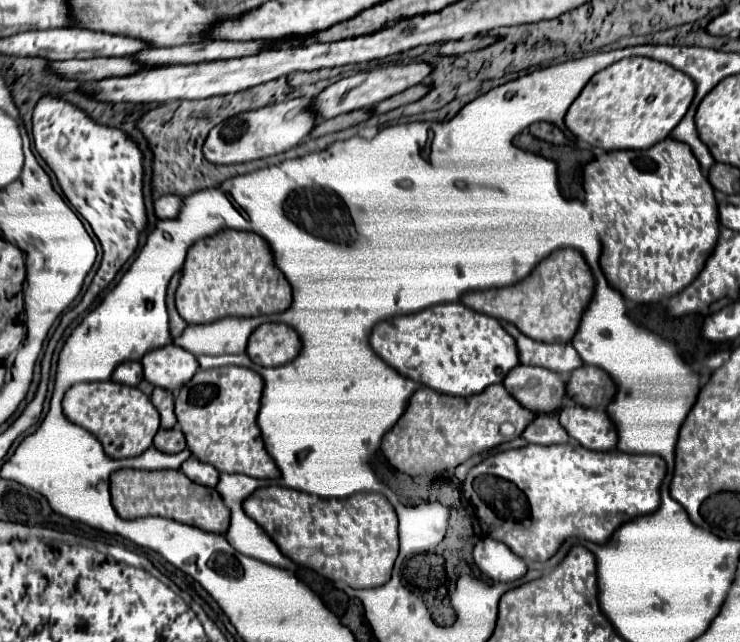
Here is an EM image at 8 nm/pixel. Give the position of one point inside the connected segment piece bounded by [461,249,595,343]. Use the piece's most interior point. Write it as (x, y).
(549, 303)

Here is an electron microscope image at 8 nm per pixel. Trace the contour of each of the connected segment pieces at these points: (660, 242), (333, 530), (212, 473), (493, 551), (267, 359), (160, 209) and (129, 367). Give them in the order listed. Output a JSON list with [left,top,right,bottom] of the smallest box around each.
[[583,139,719,303],[243,485,399,589],[181,457,219,487],[473,539,525,581],[247,323,299,367],[155,195,181,219],[111,361,143,387]]

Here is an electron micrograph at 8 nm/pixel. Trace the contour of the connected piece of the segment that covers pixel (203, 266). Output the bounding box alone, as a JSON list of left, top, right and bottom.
[175,229,291,323]

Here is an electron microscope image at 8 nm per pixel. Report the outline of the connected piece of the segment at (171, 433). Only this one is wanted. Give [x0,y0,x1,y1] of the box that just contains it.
[153,427,185,453]

